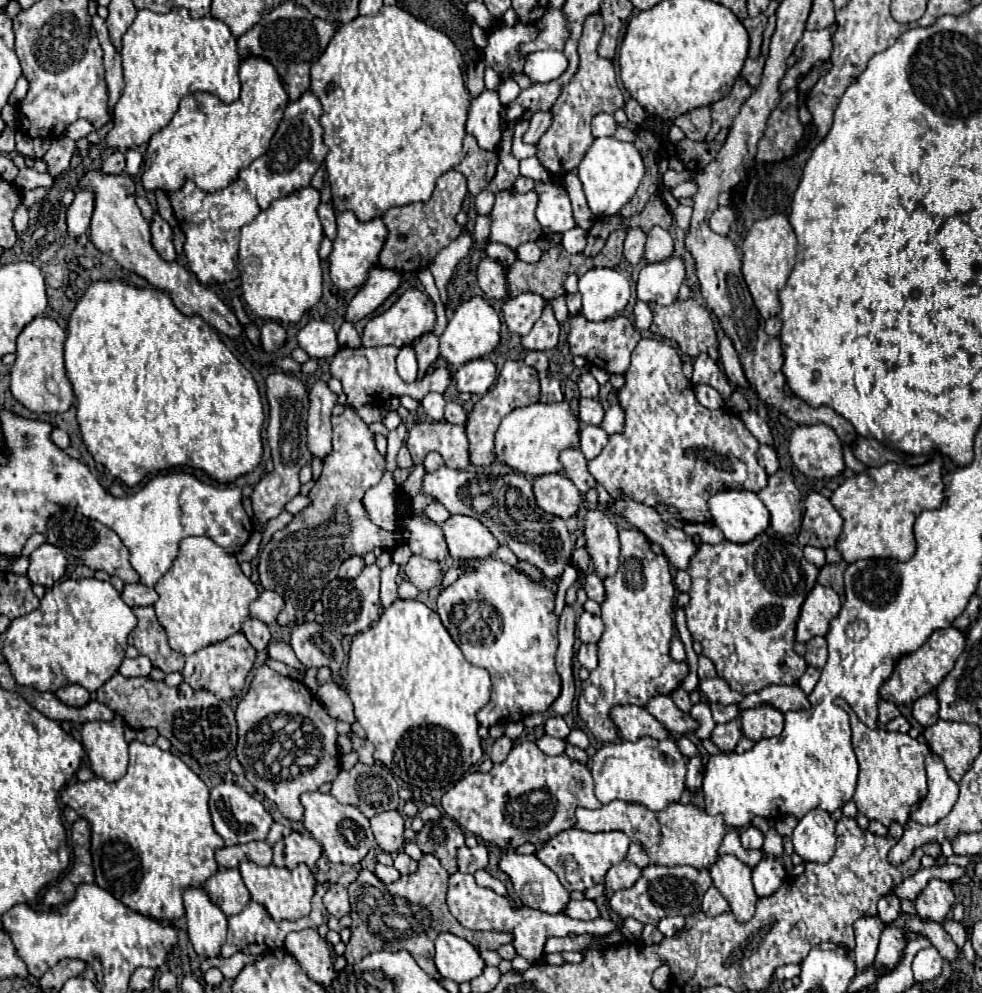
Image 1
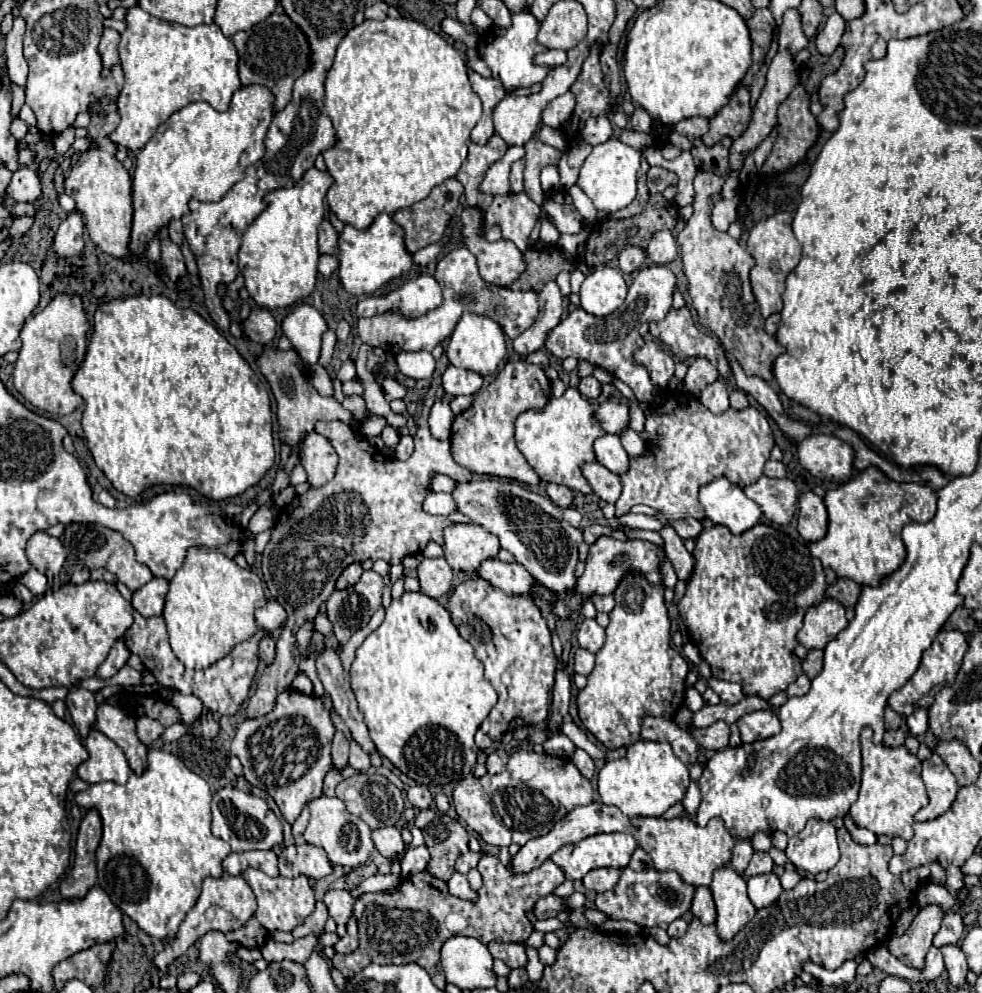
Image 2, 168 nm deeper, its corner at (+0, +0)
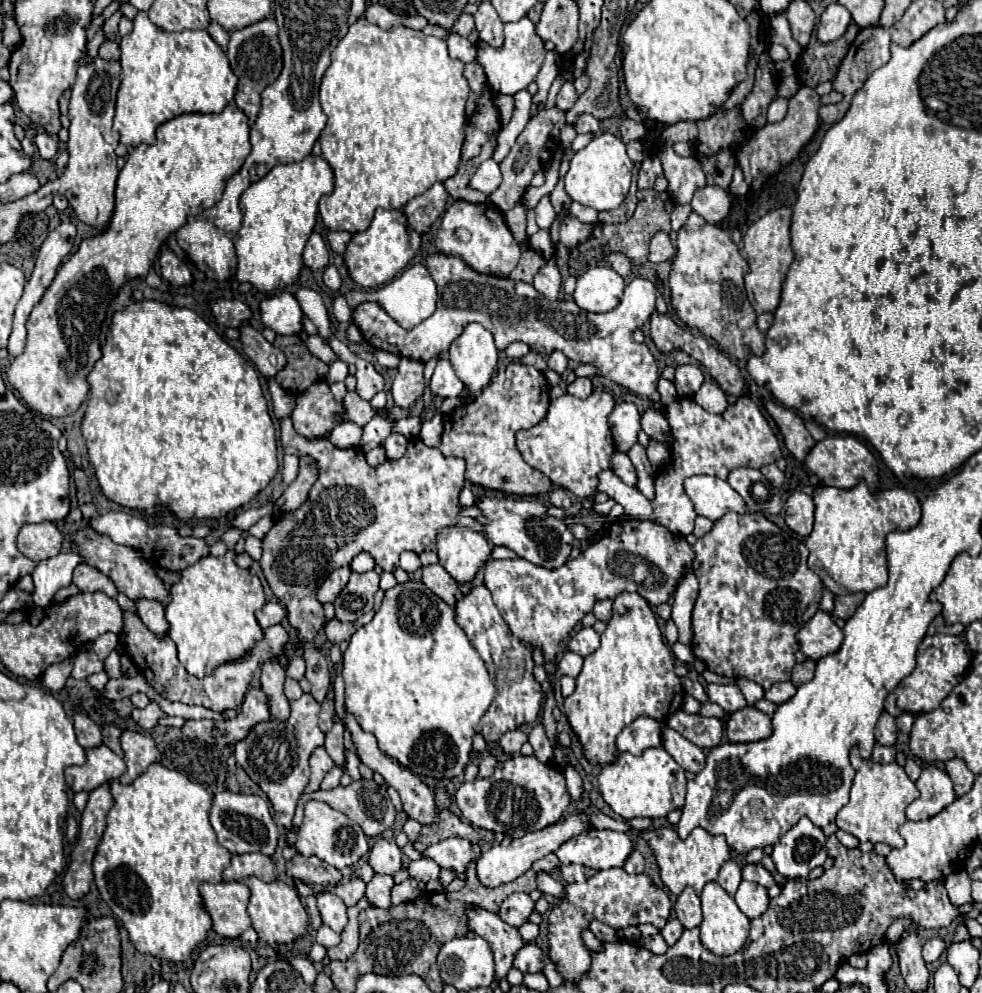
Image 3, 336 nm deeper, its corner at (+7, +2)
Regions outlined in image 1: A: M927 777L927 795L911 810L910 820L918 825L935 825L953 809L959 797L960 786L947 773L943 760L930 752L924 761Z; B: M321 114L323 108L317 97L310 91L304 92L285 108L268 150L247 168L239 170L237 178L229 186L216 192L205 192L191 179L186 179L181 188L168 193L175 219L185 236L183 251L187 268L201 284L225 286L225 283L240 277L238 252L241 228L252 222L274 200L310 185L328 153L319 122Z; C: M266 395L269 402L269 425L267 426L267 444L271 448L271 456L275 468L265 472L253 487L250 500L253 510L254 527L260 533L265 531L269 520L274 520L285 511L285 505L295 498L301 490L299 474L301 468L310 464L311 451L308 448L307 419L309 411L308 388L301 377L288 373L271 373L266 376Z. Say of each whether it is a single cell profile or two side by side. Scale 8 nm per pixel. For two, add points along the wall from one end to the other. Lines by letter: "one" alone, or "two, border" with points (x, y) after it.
A: one
B: one
C: one

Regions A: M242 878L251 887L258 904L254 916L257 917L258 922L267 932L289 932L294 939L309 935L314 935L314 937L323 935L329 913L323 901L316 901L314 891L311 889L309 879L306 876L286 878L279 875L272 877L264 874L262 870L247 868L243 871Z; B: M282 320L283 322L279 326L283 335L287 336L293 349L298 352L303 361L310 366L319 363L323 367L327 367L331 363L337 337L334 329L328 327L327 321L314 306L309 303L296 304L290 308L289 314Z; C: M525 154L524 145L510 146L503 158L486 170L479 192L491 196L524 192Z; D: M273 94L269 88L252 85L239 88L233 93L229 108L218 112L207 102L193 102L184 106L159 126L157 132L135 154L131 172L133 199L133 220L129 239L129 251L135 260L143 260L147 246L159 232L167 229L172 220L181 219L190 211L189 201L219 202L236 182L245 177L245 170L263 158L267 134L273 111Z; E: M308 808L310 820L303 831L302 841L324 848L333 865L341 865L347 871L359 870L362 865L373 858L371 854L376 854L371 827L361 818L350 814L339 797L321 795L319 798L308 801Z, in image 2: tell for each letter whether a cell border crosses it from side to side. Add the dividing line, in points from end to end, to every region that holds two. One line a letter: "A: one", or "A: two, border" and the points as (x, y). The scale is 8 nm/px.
A: two, border (316, 901), (312, 912), (289, 932)
B: two, border (328, 327), (321, 335), (318, 362)
C: two, border (523, 157), (519, 158), (510, 167), (510, 192)
D: one
E: one

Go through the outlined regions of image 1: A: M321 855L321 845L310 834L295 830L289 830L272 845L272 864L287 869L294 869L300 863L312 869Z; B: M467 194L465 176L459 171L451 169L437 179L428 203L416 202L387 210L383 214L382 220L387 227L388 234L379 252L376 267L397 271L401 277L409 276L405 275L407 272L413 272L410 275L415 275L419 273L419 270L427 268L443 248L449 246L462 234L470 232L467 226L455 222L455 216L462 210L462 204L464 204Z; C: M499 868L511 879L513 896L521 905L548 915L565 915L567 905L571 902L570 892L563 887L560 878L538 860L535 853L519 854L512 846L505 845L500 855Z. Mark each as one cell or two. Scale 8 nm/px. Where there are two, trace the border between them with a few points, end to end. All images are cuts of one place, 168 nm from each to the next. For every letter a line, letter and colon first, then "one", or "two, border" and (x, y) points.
A: one
B: one
C: one

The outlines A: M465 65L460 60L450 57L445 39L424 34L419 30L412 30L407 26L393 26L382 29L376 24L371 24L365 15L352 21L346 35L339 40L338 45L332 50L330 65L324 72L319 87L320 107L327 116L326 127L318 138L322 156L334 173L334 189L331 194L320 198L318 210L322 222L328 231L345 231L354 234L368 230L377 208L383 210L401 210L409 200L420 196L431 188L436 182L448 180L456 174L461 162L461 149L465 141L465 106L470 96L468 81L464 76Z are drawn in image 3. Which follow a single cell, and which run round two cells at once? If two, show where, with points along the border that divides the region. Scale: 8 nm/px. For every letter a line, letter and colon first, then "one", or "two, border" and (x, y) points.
A: one

